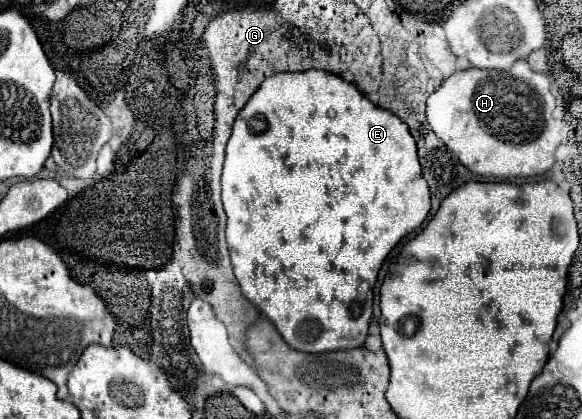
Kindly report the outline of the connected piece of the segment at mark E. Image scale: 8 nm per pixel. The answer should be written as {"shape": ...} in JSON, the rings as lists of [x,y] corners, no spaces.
{"shape":[[[325,70],[307,72],[279,72],[263,80],[257,92],[249,98],[243,110],[237,114],[233,124],[233,134],[227,142],[225,166],[221,176],[223,206],[227,214],[227,246],[231,256],[233,272],[241,284],[243,296],[253,302],[277,328],[281,338],[295,350],[321,354],[333,350],[351,350],[363,346],[367,338],[367,328],[371,320],[373,286],[377,282],[379,268],[395,244],[417,228],[429,214],[429,188],[421,174],[421,164],[417,160],[415,138],[411,136],[407,124],[403,124],[395,114],[371,104],[355,84],[345,82]]]}

